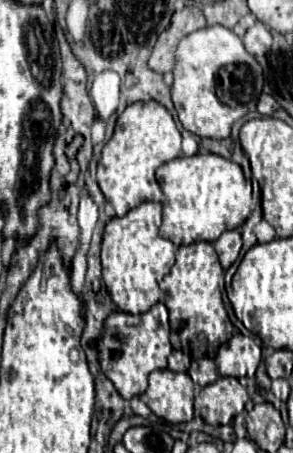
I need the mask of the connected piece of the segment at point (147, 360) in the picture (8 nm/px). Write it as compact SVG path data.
M164 303L152 305L150 311L142 315L130 315L124 311L114 311L104 321L104 331L98 341L98 361L102 373L114 383L116 391L124 399L142 395L148 387L148 375L154 369L164 369L166 359L172 351L170 345L170 325L168 309Z

